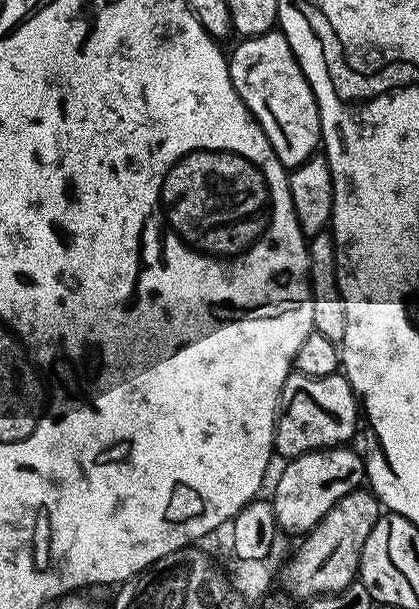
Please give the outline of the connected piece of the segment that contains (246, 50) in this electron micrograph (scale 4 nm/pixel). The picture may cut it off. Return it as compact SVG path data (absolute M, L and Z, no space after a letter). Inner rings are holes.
M280 31L261 33L237 43L234 54L228 57L234 89L260 123L272 151L276 151L276 159L287 170L295 169L319 152L322 140L322 120L312 87Z

